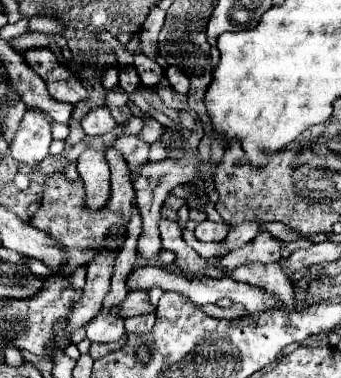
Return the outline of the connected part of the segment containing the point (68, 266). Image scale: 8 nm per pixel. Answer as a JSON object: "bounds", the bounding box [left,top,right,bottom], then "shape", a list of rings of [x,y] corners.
{"bounds":[30,173,120,275],"shape":[[[54,173],[46,181],[46,191],[42,197],[42,205],[38,207],[36,215],[30,219],[30,225],[48,233],[62,249],[66,249],[68,259],[62,267],[64,275],[72,275],[74,269],[80,265],[86,265],[94,255],[102,239],[108,237],[108,231],[114,223],[120,221],[120,215],[114,215],[106,209],[100,211],[88,211],[84,207],[84,185],[80,179],[68,181],[66,175]]]}

